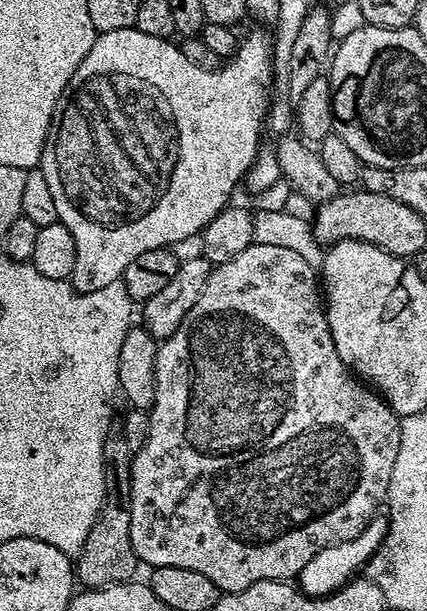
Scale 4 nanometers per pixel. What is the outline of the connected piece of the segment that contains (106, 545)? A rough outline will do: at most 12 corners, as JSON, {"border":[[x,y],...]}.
{"border":[[102,446],[104,501],[74,560],[85,589],[133,579],[130,446]]}

